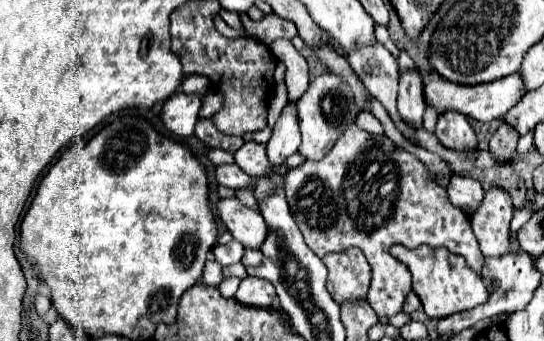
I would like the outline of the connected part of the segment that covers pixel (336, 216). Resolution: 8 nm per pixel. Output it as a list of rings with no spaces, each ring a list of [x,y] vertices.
[[[351,124],[335,142],[335,146],[319,160],[307,160],[301,166],[289,170],[285,174],[285,194],[291,208],[291,216],[295,218],[307,246],[319,256],[327,256],[331,252],[343,252],[351,246],[363,250],[369,266],[371,266],[371,286],[369,286],[369,302],[371,308],[379,316],[391,318],[393,314],[401,312],[405,296],[411,292],[411,272],[391,254],[391,246],[419,246],[427,244],[431,248],[449,248],[451,252],[463,256],[467,266],[481,274],[485,256],[479,250],[477,238],[469,226],[469,218],[455,208],[449,198],[447,190],[429,178],[427,168],[409,152],[395,146],[389,138],[373,136],[355,124]]]

